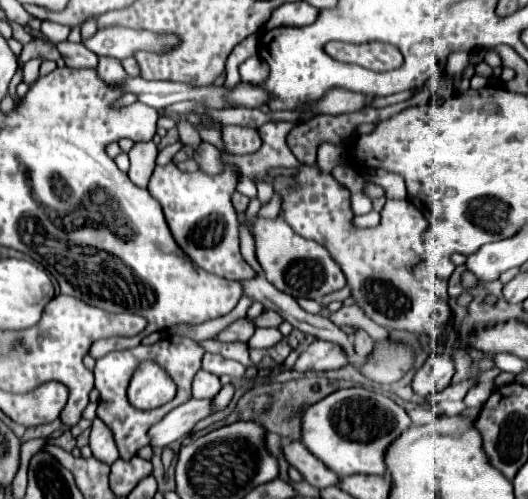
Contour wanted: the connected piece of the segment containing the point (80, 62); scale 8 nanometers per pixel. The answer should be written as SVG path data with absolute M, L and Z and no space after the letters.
M64 40L64 42L58 42L56 48L62 54L66 66L70 68L96 68L98 64L98 56L90 52L84 44L72 44Z

